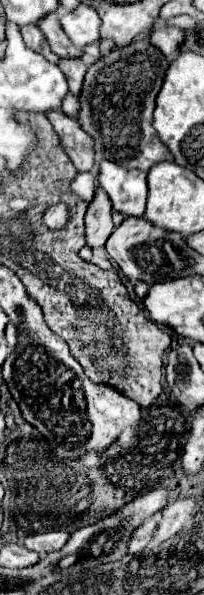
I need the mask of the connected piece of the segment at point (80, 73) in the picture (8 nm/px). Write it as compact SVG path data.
M64 58L64 60L60 60L58 66L66 74L66 78L68 78L70 92L74 92L74 96L80 96L82 80L84 80L84 74L86 74L84 62L80 58Z

